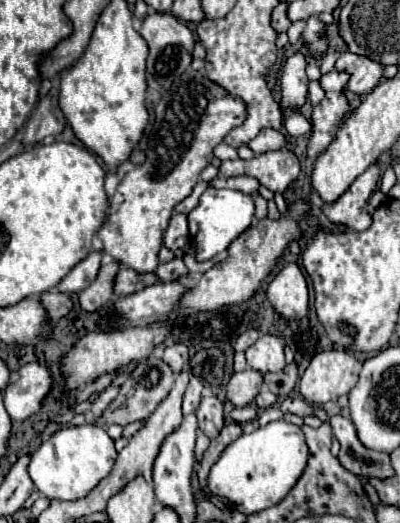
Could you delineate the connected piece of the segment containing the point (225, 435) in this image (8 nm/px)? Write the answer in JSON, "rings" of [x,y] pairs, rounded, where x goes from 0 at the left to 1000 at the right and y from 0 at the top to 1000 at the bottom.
{"rings":[[[573,807],[573,811],[563,811],[558,815],[558,822],[548,826],[548,834],[538,837],[538,841],[528,841],[528,849],[523,849],[523,857],[513,860],[513,868],[508,868],[508,876],[503,876],[503,895],[498,895],[498,902],[493,902],[493,910],[498,910],[498,929],[505,933],[505,941],[518,945],[525,950],[525,943],[518,935],[518,906],[523,906],[523,899],[528,899],[528,891],[543,883],[543,876],[553,872],[553,864],[588,841],[588,837],[598,837],[608,830],[608,822],[603,822],[603,811],[593,811],[593,807]]]}

